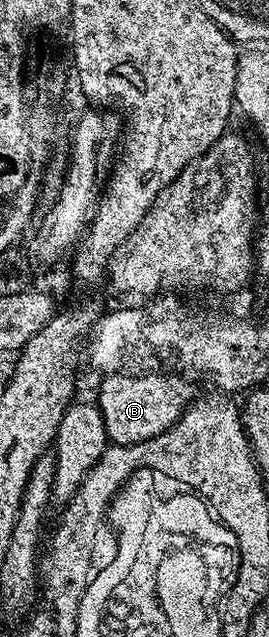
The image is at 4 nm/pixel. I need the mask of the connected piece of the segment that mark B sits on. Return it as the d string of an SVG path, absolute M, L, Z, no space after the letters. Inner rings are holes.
M124 372L107 375L100 386L98 405L106 424L109 443L133 446L148 442L154 436L168 431L193 401L193 383L187 377L167 378L164 374L144 374L141 378L127 378L126 375Z

